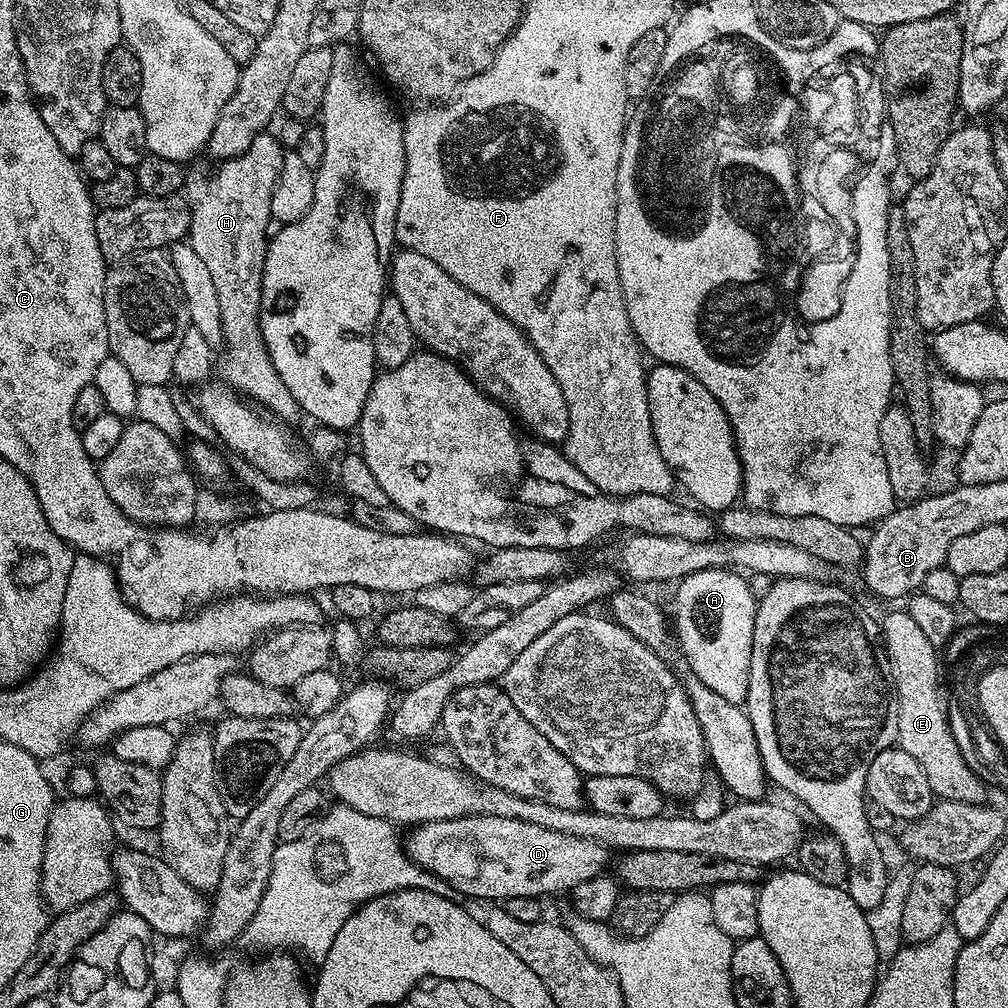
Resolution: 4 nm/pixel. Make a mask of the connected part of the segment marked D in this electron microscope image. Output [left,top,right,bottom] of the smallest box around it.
[406,816,609,902]

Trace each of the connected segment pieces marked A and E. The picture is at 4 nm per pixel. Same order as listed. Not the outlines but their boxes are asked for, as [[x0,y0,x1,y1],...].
[[674,568,758,705],[884,610,986,804]]

